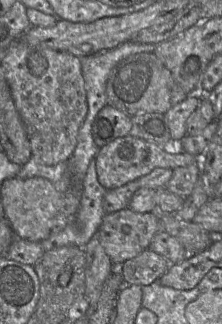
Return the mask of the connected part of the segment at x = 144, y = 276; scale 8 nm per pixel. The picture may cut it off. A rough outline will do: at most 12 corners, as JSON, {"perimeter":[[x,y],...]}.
{"perimeter":[[149,248],[118,268],[126,285],[158,281],[169,265]]}

